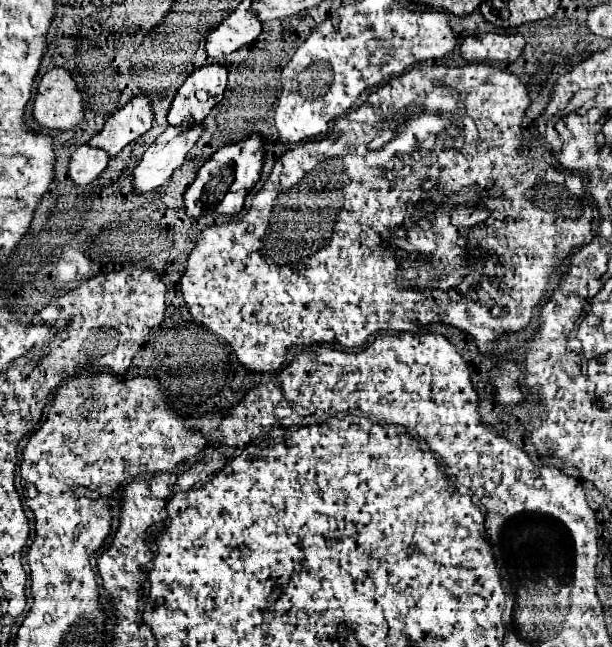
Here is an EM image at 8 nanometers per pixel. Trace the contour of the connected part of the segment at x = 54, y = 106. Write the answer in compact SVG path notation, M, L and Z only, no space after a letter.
M53 67L41 77L33 103L33 119L43 129L53 131L67 131L81 123L81 93L65 69Z

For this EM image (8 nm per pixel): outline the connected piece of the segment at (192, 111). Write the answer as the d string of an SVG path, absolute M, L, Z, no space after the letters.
M211 63L193 71L175 93L167 115L169 125L181 127L185 119L193 121L193 125L201 125L209 111L223 99L225 85L227 69L219 63Z

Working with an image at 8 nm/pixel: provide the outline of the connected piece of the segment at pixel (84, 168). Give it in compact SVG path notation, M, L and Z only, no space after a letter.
M81 145L71 155L69 179L75 185L89 185L103 173L103 169L107 167L107 161L109 157L103 149Z

